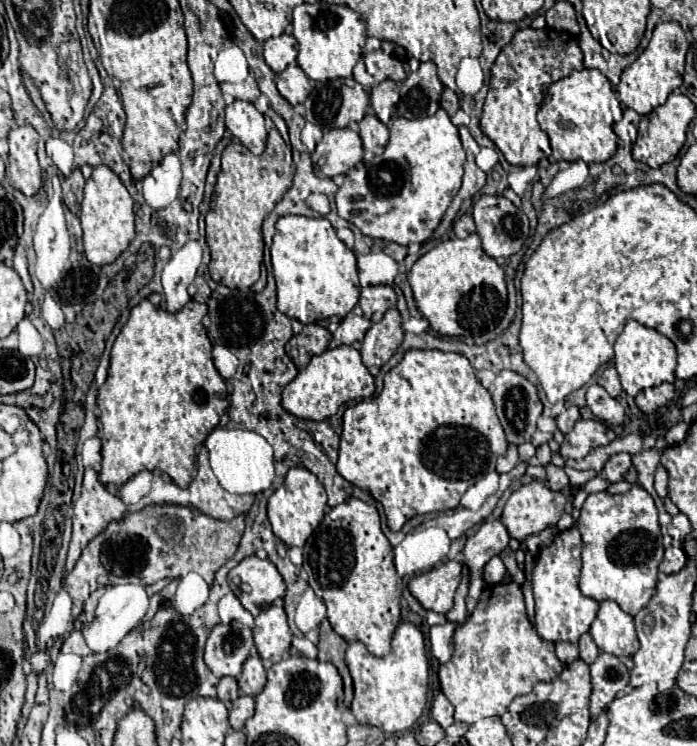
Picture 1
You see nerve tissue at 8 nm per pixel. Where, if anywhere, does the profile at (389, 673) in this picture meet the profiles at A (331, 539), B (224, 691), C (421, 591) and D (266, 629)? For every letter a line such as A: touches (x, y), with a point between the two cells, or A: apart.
A: touches (374, 654)
B: apart
C: apart
D: apart

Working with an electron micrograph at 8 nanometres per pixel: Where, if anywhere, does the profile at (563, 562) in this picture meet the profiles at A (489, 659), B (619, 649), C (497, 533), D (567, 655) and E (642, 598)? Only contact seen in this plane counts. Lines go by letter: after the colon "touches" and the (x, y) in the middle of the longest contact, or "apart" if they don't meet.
A: touches (539, 635)
B: touches (594, 618)
C: apart
D: touches (565, 640)
E: touches (580, 568)

